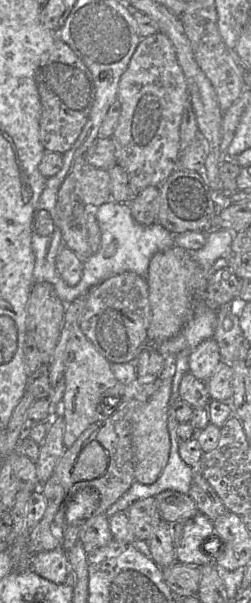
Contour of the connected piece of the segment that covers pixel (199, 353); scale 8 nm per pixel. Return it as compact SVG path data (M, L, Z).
M213 338L206 339L190 350L188 371L198 380L206 382L221 362L218 344Z

